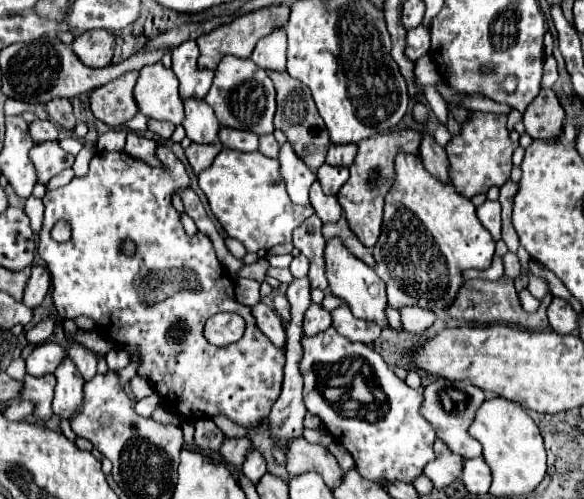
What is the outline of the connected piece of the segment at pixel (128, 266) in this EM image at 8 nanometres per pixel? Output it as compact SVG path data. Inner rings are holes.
M157 143L157 159L165 163L167 169L151 167L137 157L129 157L127 153L97 151L85 177L75 177L65 187L47 191L43 197L45 219L39 233L37 251L53 275L51 295L55 309L63 319L75 319L79 315L91 317L97 323L95 331L101 337L109 339L111 343L121 343L131 355L137 351L141 359L139 375L147 377L155 385L155 391L161 397L161 407L185 419L213 417L223 413L243 427L255 425L269 415L269 409L281 393L285 353L257 329L251 309L235 301L235 283L217 261L211 241L203 233L197 233L195 237L185 235L181 217L172 205L172 197L177 191L190 185L185 165L169 147L161 143ZM57 219L67 219L71 223L71 241L57 243L51 239L49 231ZM127 237L137 241L137 253L133 257L125 257L119 251L121 241ZM221 311L241 315L247 327L237 343L215 347L205 341L203 325L211 315ZM175 321L183 321L187 333L181 337L181 341L169 343L167 331Z

